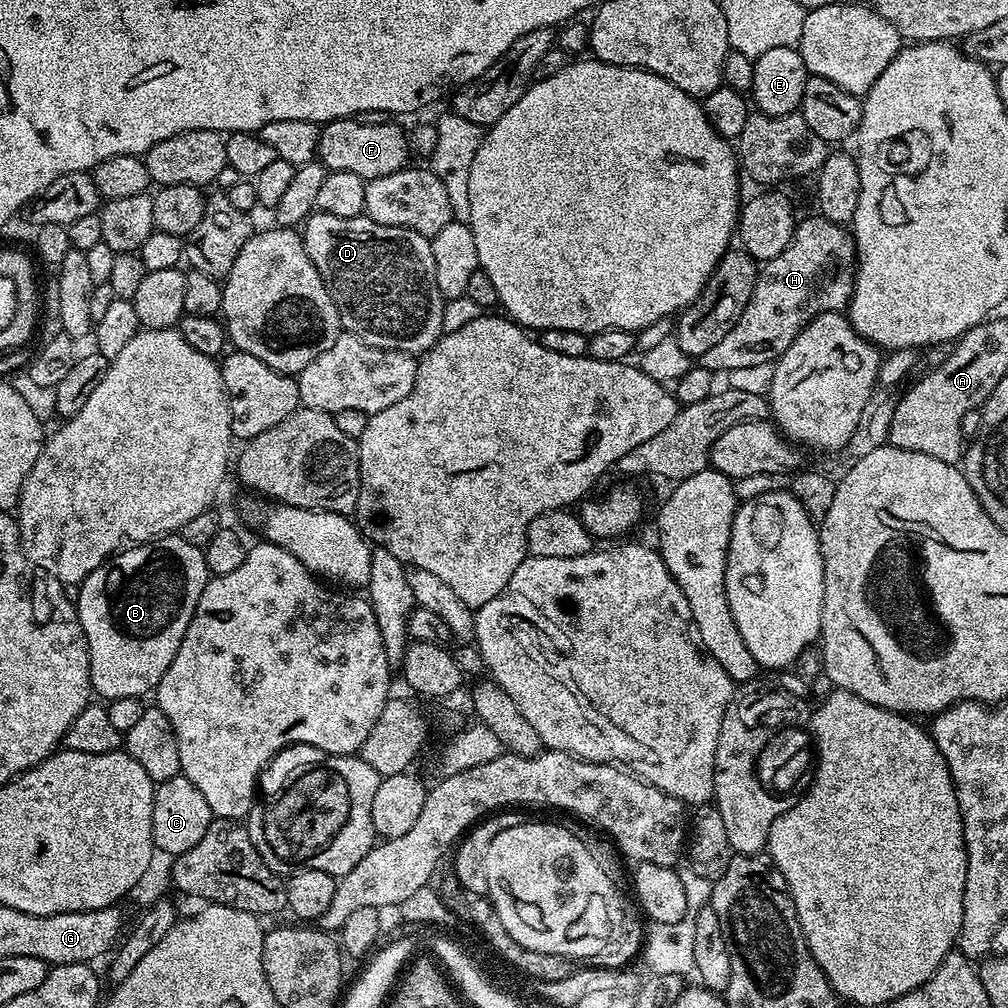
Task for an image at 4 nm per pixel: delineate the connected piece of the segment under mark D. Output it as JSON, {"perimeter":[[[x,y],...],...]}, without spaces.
{"perimeter":[[[315,211],[302,225],[306,254],[322,274],[322,282],[340,315],[340,326],[345,333],[357,336],[375,348],[395,352],[423,354],[436,345],[445,331],[446,301],[434,278],[434,250],[429,237],[398,226],[382,226],[369,216],[334,218],[334,214]]]}

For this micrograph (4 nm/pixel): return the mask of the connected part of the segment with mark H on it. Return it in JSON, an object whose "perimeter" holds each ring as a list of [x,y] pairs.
{"perimeter":[[[813,214],[809,220],[801,219],[796,225],[796,234],[778,254],[778,258],[767,261],[759,269],[754,294],[750,294],[750,302],[746,302],[746,310],[742,310],[742,318],[718,342],[718,346],[706,350],[702,358],[705,365],[710,366],[716,374],[727,374],[734,370],[742,370],[742,366],[762,366],[779,360],[780,355],[787,350],[790,342],[798,338],[798,334],[808,321],[813,320],[823,312],[843,313],[848,301],[852,298],[852,286],[856,279],[856,242],[851,231],[843,224],[835,224],[819,214]]]}

